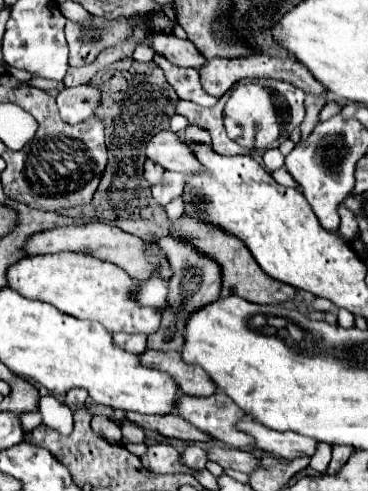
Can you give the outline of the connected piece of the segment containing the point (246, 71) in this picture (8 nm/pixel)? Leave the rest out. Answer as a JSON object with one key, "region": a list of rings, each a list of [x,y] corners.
{"region":[[[249,55],[249,57],[233,57],[233,59],[215,57],[215,59],[207,61],[207,65],[203,65],[201,77],[203,77],[203,87],[213,97],[221,97],[225,91],[229,91],[241,79],[263,79],[263,77],[281,79],[291,85],[297,85],[299,89],[305,91],[305,95],[317,97],[317,95],[325,93],[325,89],[319,85],[319,81],[315,81],[315,77],[311,77],[311,73],[307,73],[307,69],[303,69],[303,65],[299,65],[297,61],[291,61],[291,57],[289,59],[277,59],[277,57],[265,57],[265,55]]]}

